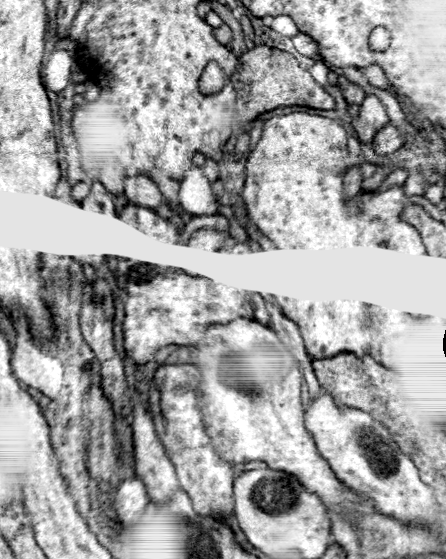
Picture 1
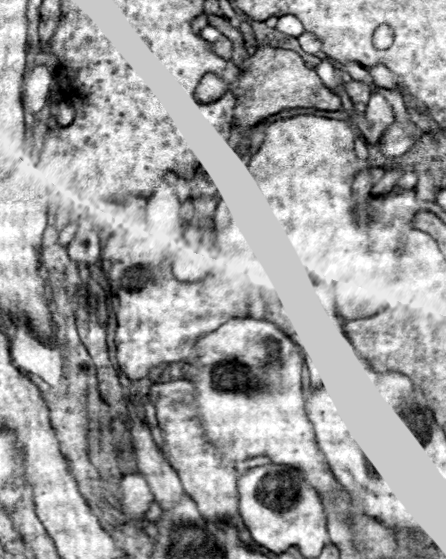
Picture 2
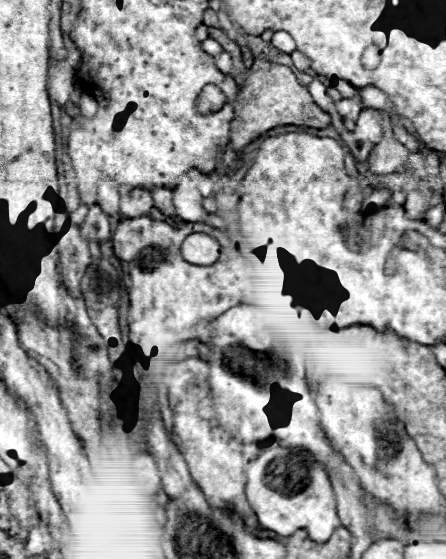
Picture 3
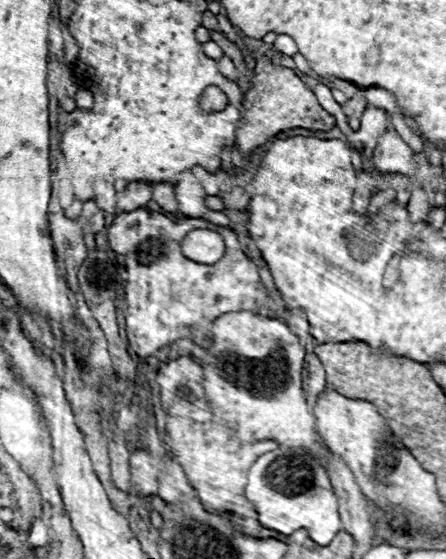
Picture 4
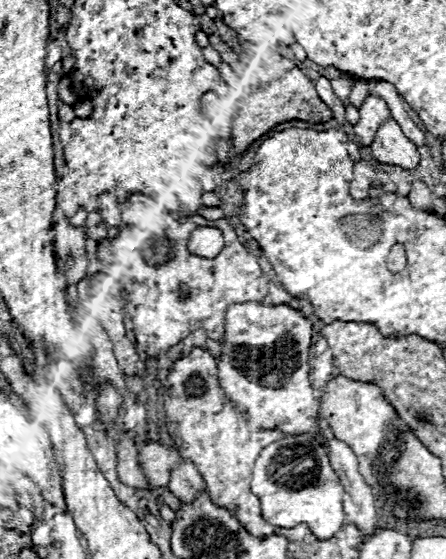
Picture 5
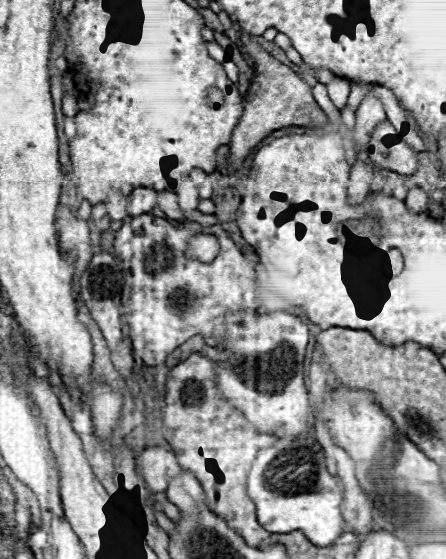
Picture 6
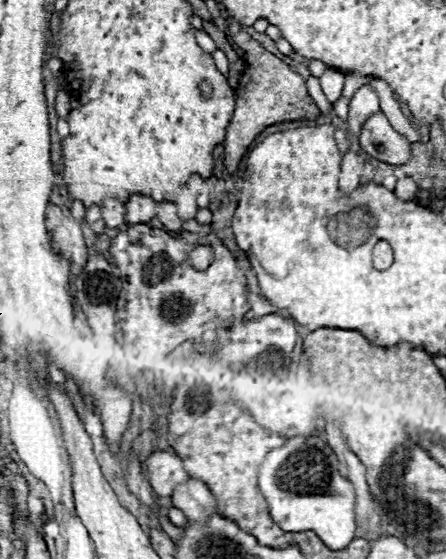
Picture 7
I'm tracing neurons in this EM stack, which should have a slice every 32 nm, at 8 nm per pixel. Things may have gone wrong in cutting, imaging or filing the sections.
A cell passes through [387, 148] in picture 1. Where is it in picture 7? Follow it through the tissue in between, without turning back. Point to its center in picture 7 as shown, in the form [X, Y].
[378, 139]

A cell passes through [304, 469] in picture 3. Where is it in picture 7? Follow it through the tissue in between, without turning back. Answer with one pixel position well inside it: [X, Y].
[303, 483]

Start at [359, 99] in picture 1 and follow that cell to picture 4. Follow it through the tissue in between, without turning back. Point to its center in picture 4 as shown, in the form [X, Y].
[356, 107]

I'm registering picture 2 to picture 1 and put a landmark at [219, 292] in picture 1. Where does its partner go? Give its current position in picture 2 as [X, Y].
[209, 296]

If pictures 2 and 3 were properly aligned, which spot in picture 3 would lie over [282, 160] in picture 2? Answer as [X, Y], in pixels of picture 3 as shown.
[275, 176]

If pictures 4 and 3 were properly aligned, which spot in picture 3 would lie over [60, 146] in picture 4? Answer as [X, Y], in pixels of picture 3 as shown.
[66, 150]

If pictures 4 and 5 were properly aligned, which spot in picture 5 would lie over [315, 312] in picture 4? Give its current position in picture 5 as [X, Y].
[319, 294]

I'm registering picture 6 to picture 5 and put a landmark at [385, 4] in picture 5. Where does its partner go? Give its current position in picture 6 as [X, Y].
[381, 10]

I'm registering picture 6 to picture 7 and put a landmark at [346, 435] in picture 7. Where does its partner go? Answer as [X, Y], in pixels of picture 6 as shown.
[335, 431]

